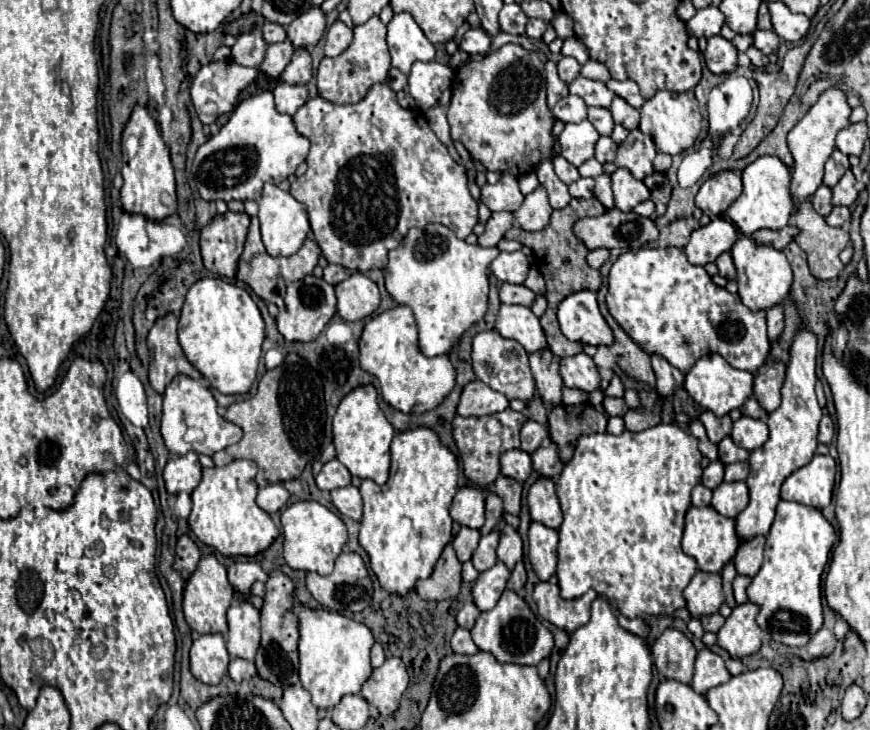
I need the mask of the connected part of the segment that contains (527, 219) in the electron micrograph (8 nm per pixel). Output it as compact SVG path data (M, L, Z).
M539 185L533 193L529 193L519 211L515 211L513 227L523 231L543 231L549 225L553 207L549 205L545 189Z

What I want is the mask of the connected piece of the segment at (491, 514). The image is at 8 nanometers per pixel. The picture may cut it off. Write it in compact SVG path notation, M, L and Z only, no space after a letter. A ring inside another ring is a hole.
M491 493L491 495L485 499L485 517L487 517L485 525L479 529L481 535L491 533L491 531L499 525L499 521L503 519L503 503L499 501L499 497L497 497L495 493Z

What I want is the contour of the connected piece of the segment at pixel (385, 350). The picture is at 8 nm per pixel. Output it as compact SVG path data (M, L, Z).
M397 305L381 315L375 315L371 321L365 323L363 335L359 339L359 363L363 367L363 371L371 373L377 377L379 385L381 385L381 395L383 399L397 411L403 413L425 413L435 409L447 395L449 391L455 387L455 369L449 361L449 355L443 357L423 357L423 353L417 347L417 327L415 327L415 319L411 309Z

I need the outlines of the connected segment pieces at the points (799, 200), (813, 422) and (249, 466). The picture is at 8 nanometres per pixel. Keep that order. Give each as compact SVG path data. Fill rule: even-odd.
M827 89L819 101L807 111L807 115L789 131L789 151L793 155L793 167L791 167L791 197L793 197L793 211L799 211L799 207L817 191L817 187L823 183L823 165L829 159L829 155L835 149L835 137L837 133L849 125L851 107L847 105L847 97L841 89Z
M803 323L795 333L789 347L789 365L785 373L785 381L781 387L781 405L769 413L767 427L769 439L763 447L755 449L749 457L749 477L747 487L751 493L749 505L737 515L737 535L739 539L751 539L755 535L767 535L777 511L777 503L781 501L779 489L783 481L797 469L805 467L817 449L817 427L821 421L821 407L815 397L815 381L817 381L817 335L811 333Z
M247 459L233 461L225 467L203 469L203 479L191 493L193 511L189 515L189 527L197 539L217 549L225 557L253 557L265 551L279 535L279 529L271 517L255 503L255 463Z

